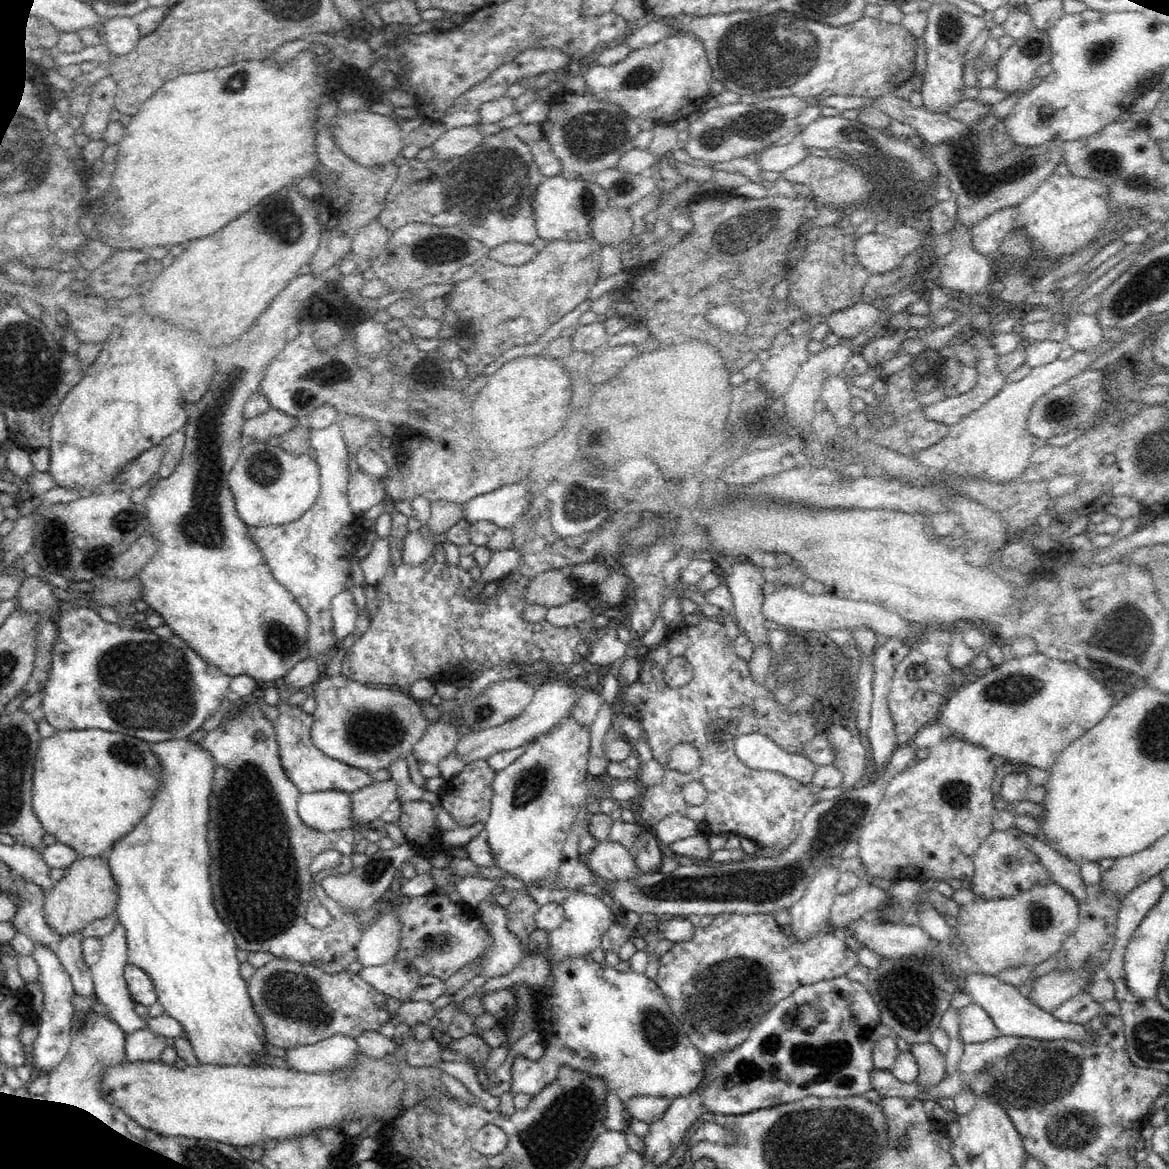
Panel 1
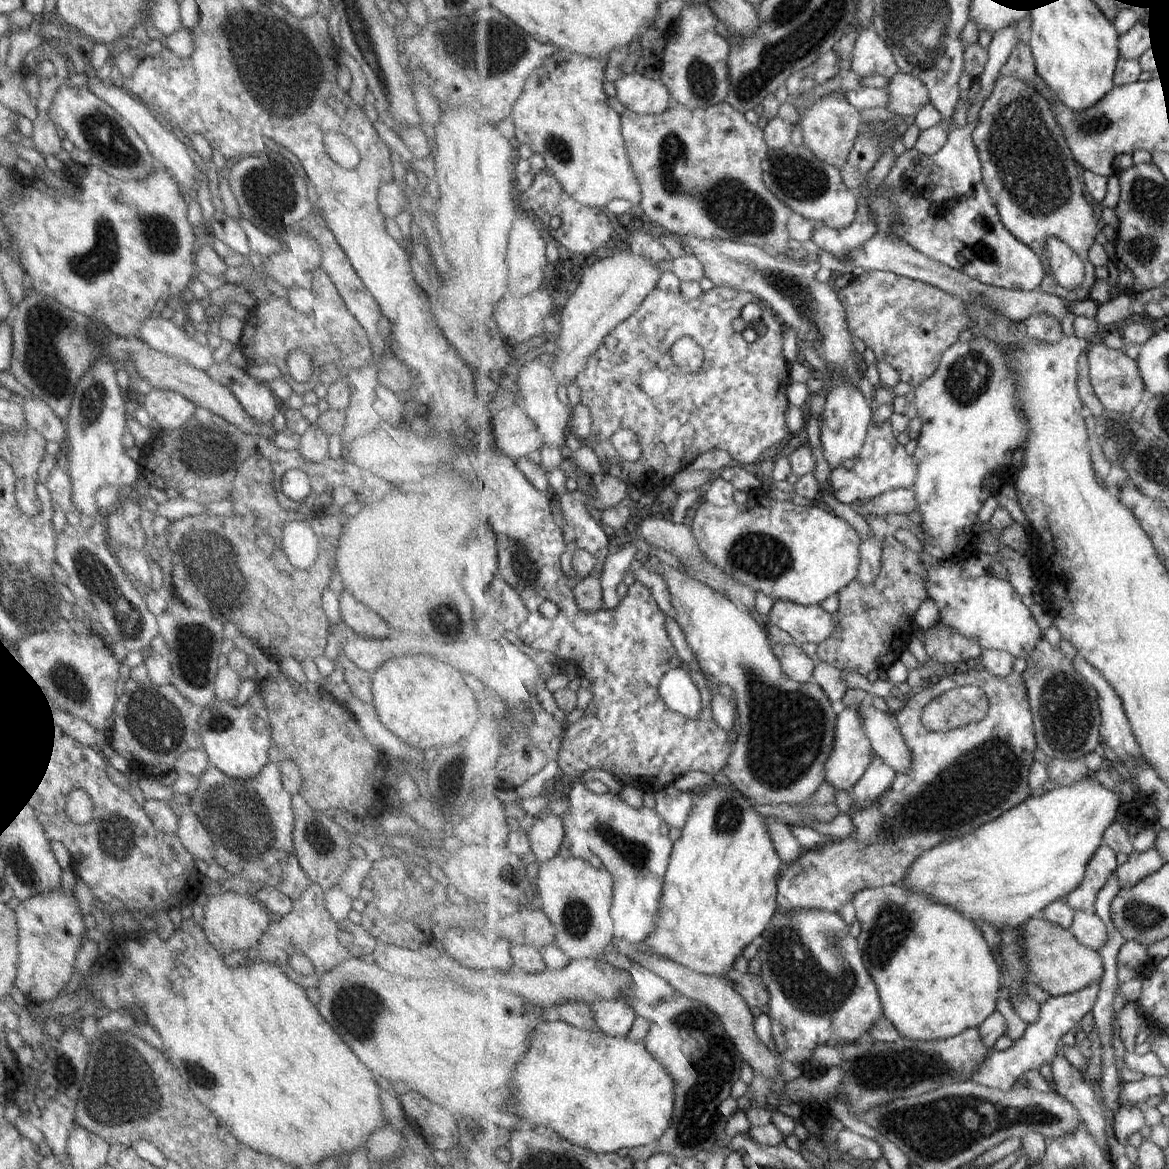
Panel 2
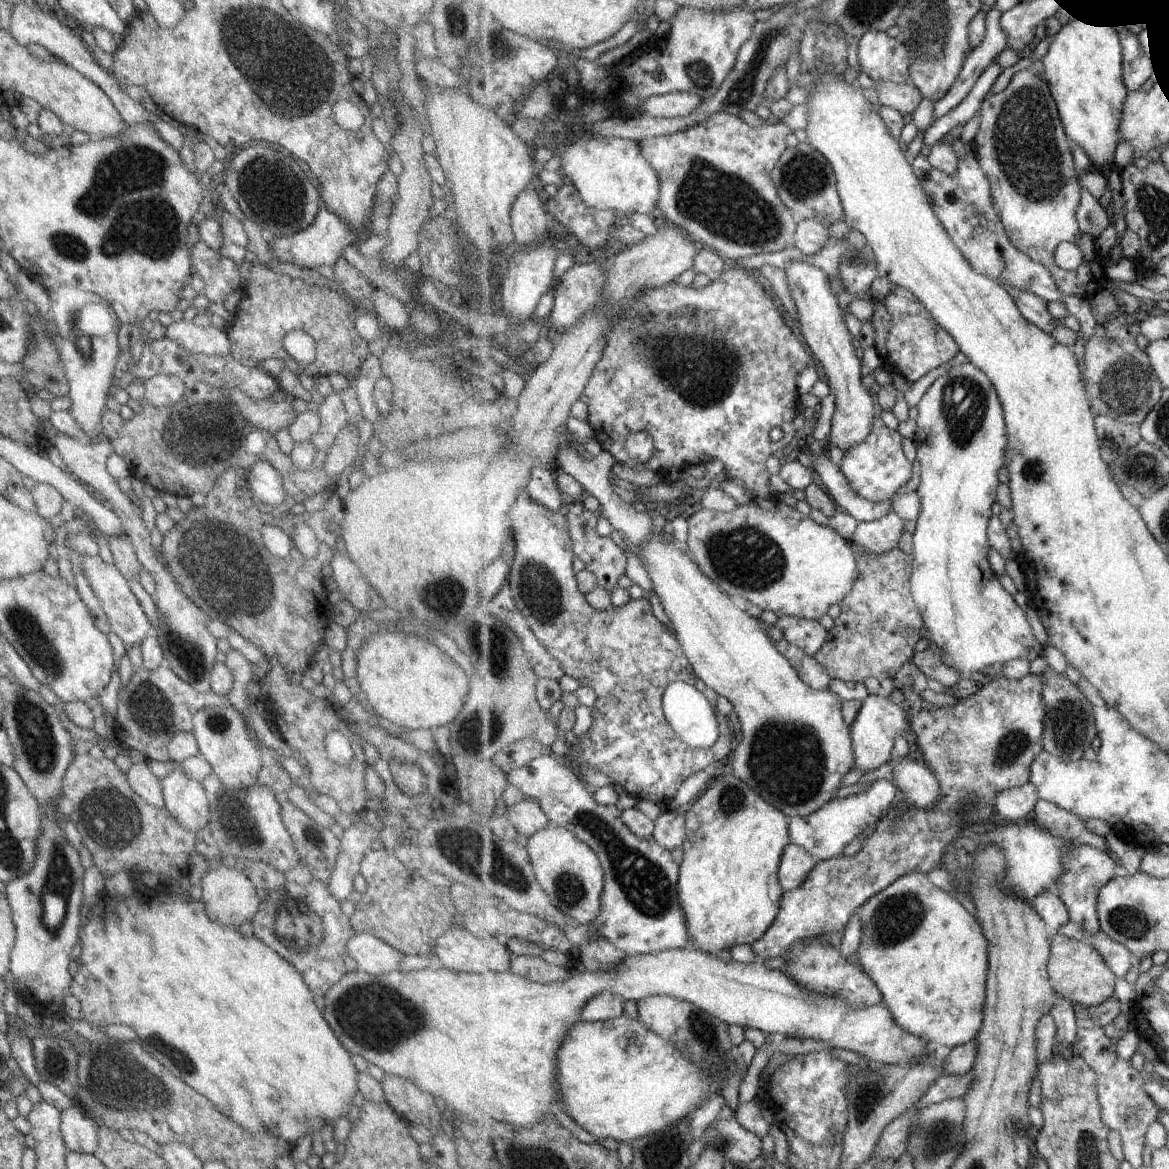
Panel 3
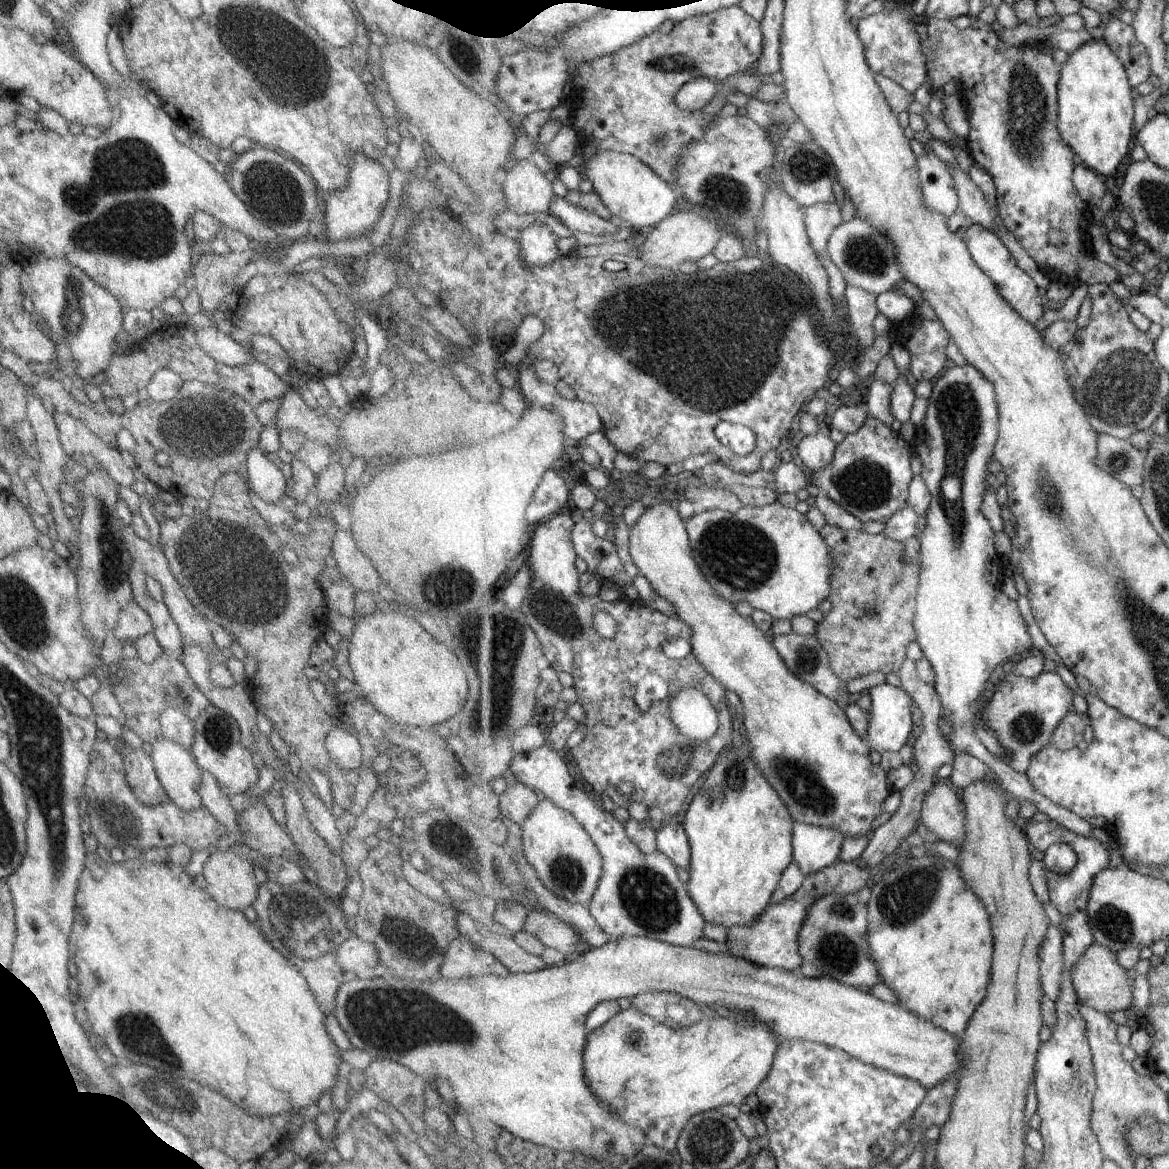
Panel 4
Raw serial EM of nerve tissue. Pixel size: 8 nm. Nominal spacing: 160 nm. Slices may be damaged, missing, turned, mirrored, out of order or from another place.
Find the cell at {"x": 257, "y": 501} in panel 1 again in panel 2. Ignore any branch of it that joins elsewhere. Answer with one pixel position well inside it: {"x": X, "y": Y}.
{"x": 584, "y": 903}

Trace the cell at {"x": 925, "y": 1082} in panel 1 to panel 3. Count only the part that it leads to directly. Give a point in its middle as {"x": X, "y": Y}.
{"x": 906, "y": 99}

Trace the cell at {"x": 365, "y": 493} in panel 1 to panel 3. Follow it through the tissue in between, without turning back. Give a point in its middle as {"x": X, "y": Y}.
{"x": 528, "y": 816}

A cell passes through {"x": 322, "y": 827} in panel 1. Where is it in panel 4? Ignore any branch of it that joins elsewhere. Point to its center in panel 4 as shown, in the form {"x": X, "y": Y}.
{"x": 815, "y": 847}

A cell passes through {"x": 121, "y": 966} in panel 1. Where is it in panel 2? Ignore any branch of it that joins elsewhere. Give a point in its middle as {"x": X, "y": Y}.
{"x": 1141, "y": 865}

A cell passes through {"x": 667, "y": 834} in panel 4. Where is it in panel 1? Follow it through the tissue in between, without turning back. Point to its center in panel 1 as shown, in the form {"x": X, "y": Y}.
{"x": 343, "y": 616}

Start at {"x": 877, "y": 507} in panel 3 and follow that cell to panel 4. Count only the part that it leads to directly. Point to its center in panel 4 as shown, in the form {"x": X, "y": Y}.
{"x": 817, "y": 451}

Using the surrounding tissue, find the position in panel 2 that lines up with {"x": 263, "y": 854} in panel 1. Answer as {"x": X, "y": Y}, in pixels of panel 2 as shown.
{"x": 939, "y": 795}

